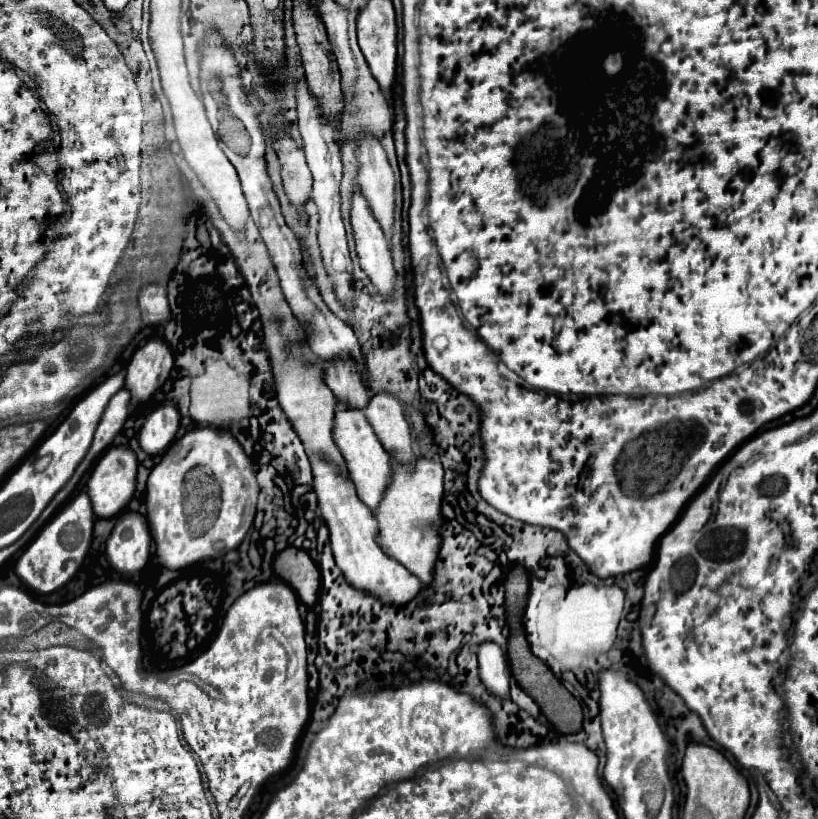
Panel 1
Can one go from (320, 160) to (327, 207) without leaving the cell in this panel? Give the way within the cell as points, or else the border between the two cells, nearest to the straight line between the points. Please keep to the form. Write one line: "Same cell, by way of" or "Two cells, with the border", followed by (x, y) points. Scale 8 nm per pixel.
Same cell, by way of (327, 192)

